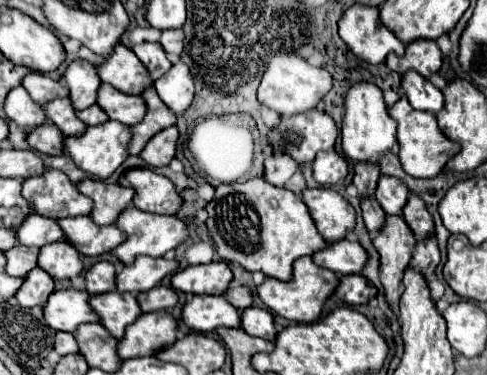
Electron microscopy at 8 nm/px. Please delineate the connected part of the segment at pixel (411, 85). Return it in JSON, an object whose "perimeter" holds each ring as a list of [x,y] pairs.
{"perimeter":[[[405,73],[403,75],[403,87],[409,103],[419,111],[439,113],[445,105],[443,93],[425,77],[419,73]]]}

